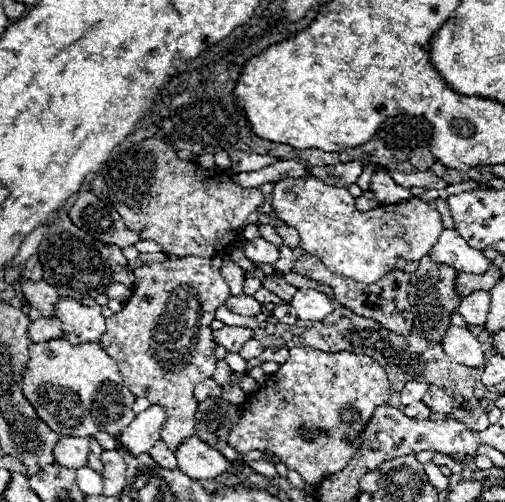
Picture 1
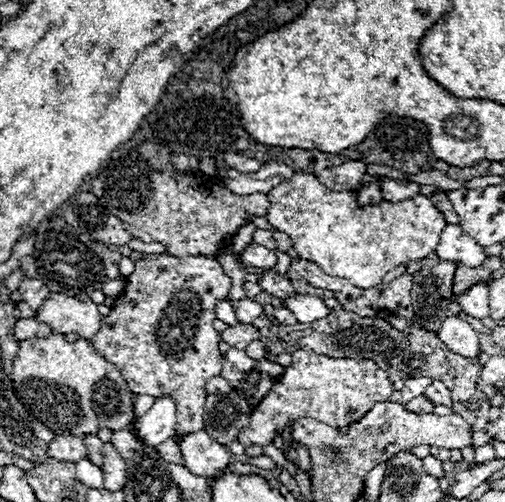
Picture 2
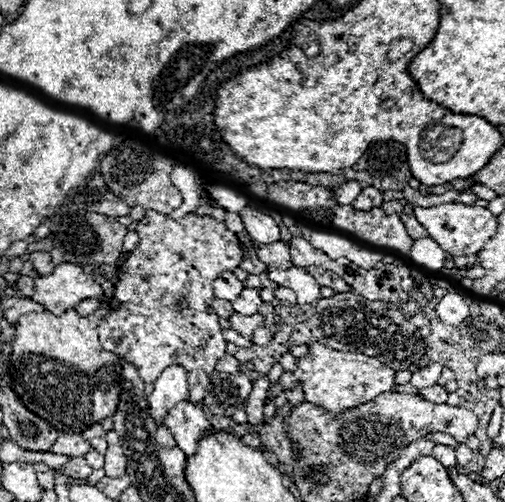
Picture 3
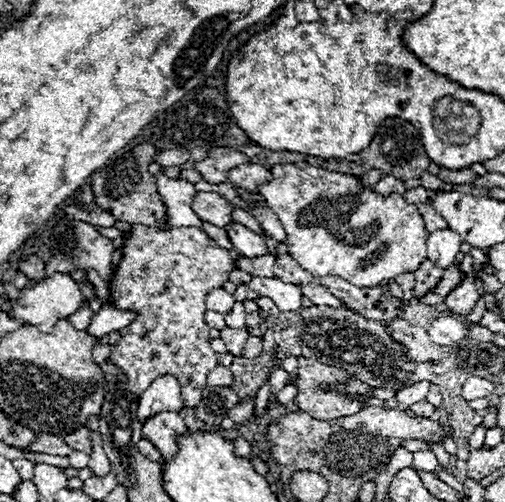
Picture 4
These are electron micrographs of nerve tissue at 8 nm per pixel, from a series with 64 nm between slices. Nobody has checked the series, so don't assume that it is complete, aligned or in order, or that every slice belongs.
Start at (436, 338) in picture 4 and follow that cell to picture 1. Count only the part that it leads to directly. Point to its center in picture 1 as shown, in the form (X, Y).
(463, 347)

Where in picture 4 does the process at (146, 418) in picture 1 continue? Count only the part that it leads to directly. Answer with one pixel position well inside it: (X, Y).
(163, 396)

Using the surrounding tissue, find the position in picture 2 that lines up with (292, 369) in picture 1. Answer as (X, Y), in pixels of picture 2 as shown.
(294, 371)

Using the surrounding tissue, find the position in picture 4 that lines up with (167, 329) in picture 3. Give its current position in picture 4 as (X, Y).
(160, 345)

